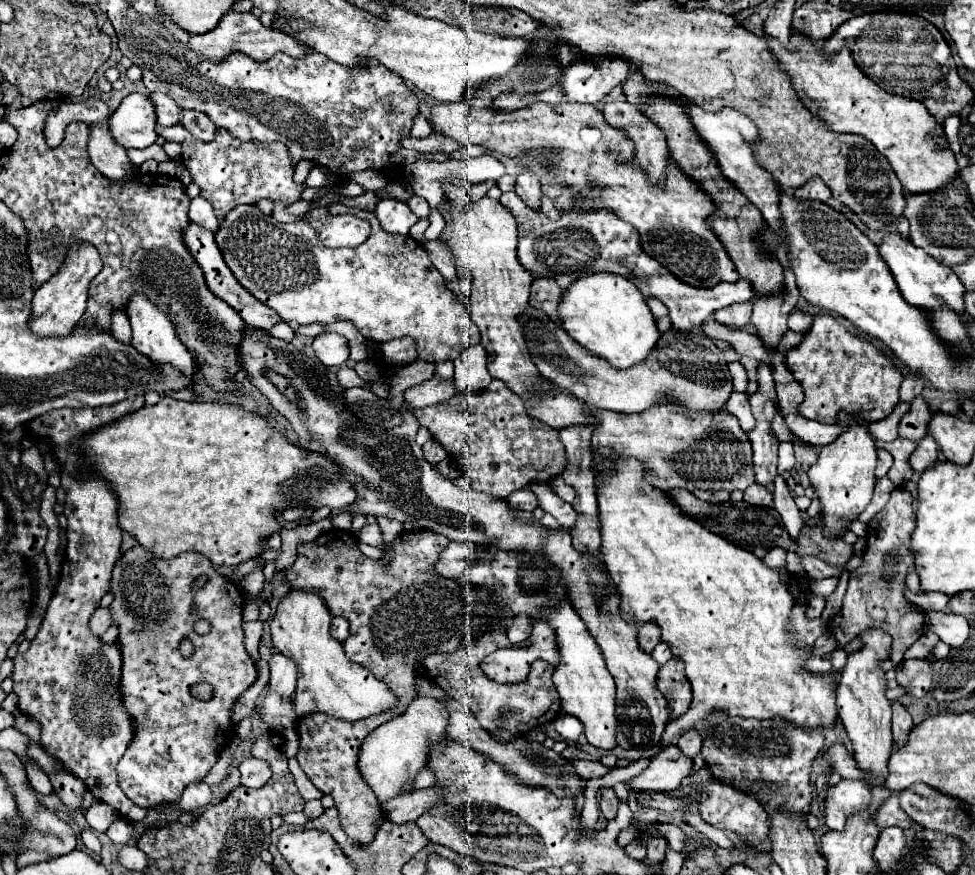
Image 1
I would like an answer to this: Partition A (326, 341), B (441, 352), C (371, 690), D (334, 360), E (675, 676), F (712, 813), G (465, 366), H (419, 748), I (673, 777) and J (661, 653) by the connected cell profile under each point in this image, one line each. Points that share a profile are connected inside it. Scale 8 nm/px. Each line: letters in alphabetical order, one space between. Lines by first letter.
A D
B
C
E
F
G
H
I
J

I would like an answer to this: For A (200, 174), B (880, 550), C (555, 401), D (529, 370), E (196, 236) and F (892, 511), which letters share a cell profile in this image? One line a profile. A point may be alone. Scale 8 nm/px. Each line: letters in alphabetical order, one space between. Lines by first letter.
A
B F
C D
E

